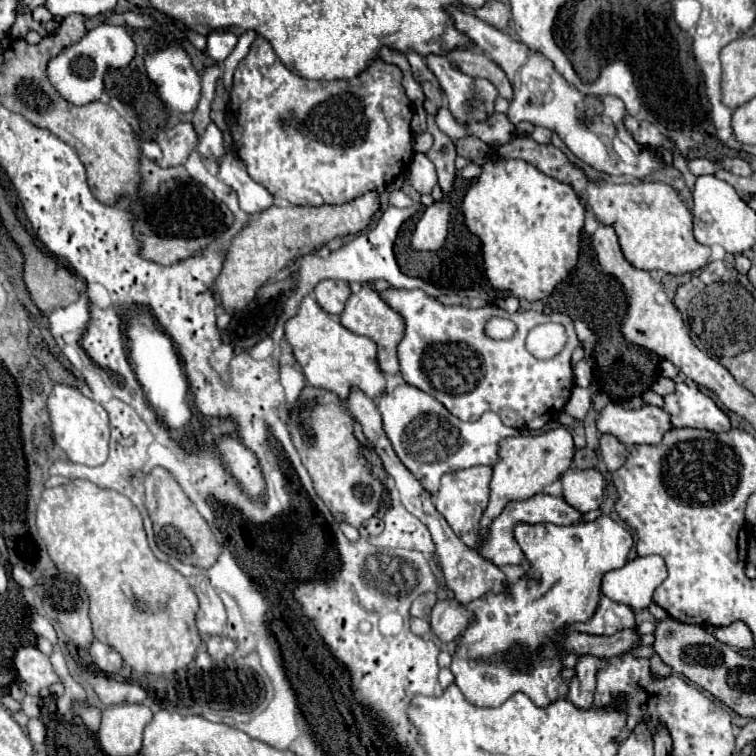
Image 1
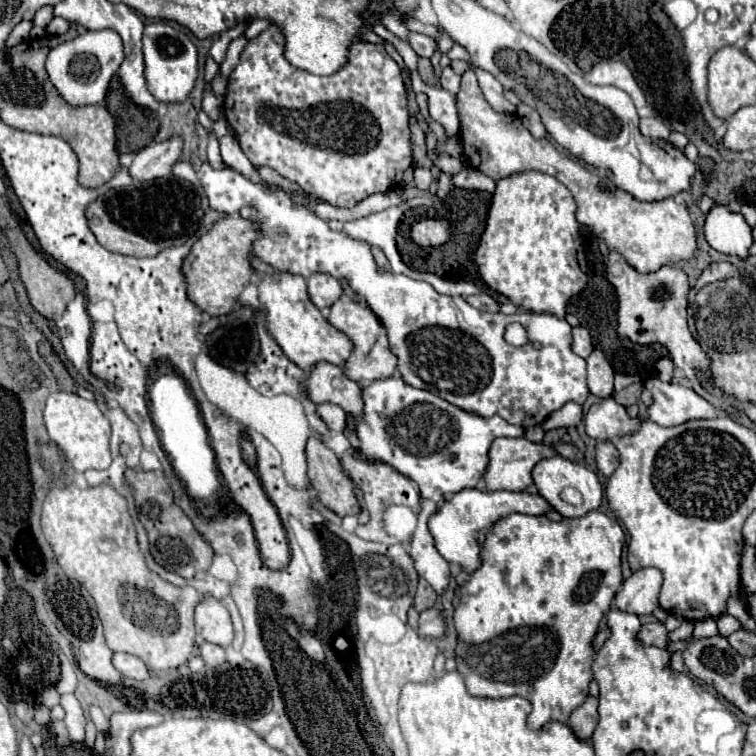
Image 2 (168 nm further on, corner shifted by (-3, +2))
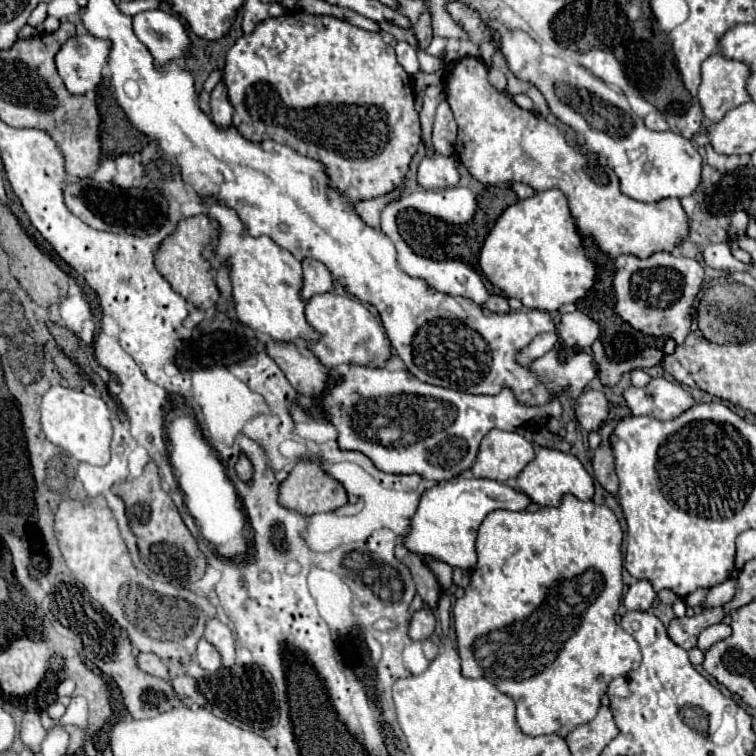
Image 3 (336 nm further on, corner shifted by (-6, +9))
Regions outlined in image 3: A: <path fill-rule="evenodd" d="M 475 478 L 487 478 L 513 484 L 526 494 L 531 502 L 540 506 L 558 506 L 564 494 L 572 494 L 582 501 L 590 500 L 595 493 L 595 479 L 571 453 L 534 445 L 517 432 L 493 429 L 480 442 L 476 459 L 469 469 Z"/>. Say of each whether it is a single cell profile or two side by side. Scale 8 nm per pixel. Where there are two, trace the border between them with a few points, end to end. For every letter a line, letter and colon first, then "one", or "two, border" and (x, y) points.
A: two, border (534, 445), (534, 457), (517, 474), (513, 484)

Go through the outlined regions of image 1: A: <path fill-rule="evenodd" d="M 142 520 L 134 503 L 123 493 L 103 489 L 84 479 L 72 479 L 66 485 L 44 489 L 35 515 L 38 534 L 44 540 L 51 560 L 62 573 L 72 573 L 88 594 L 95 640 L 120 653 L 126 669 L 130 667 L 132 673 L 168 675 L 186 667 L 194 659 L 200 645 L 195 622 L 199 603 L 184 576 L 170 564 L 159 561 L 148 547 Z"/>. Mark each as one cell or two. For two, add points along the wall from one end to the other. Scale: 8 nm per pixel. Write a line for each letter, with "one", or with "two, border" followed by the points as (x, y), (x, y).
A: one

